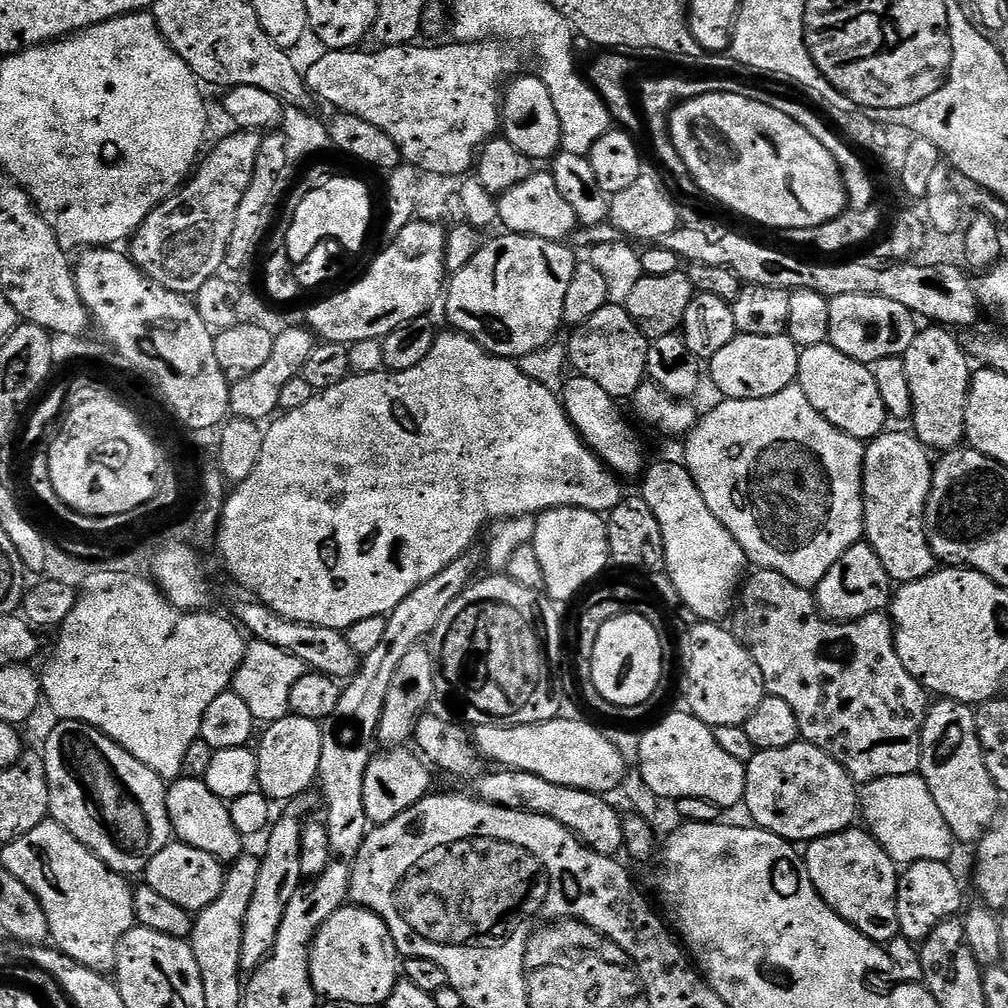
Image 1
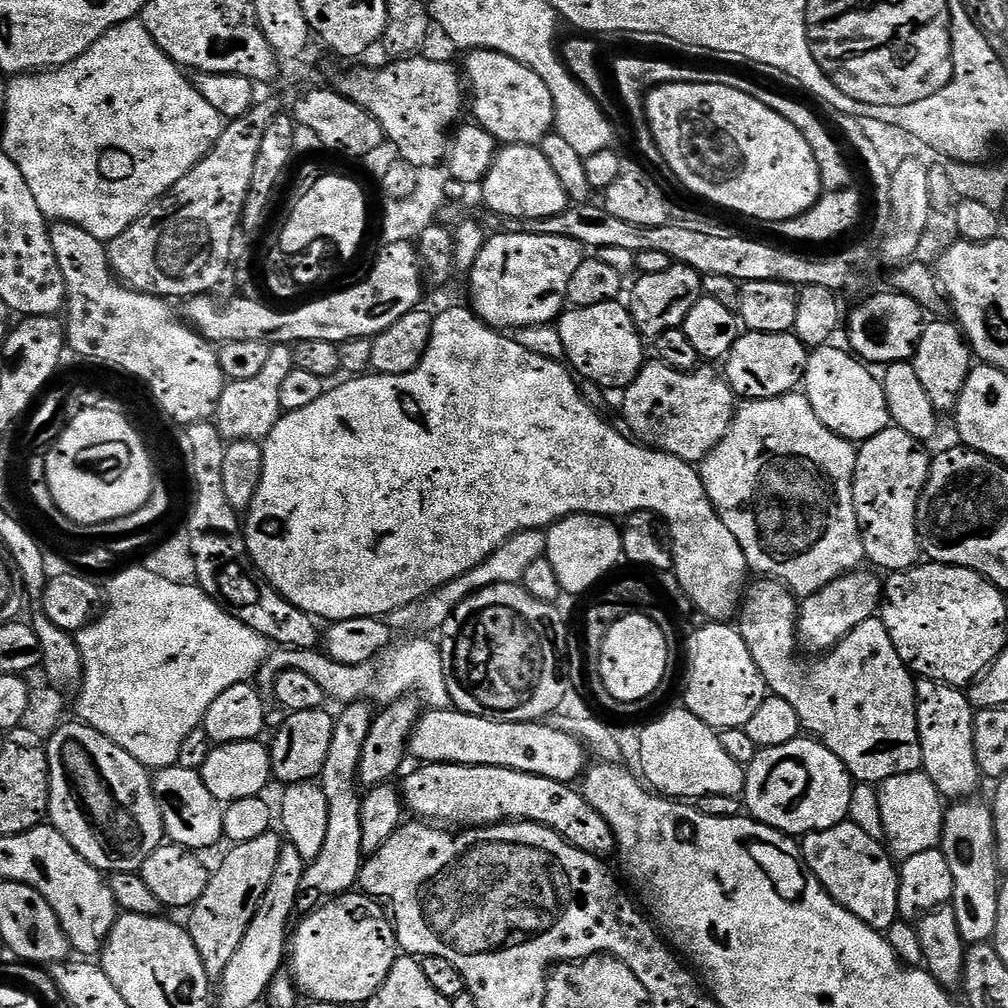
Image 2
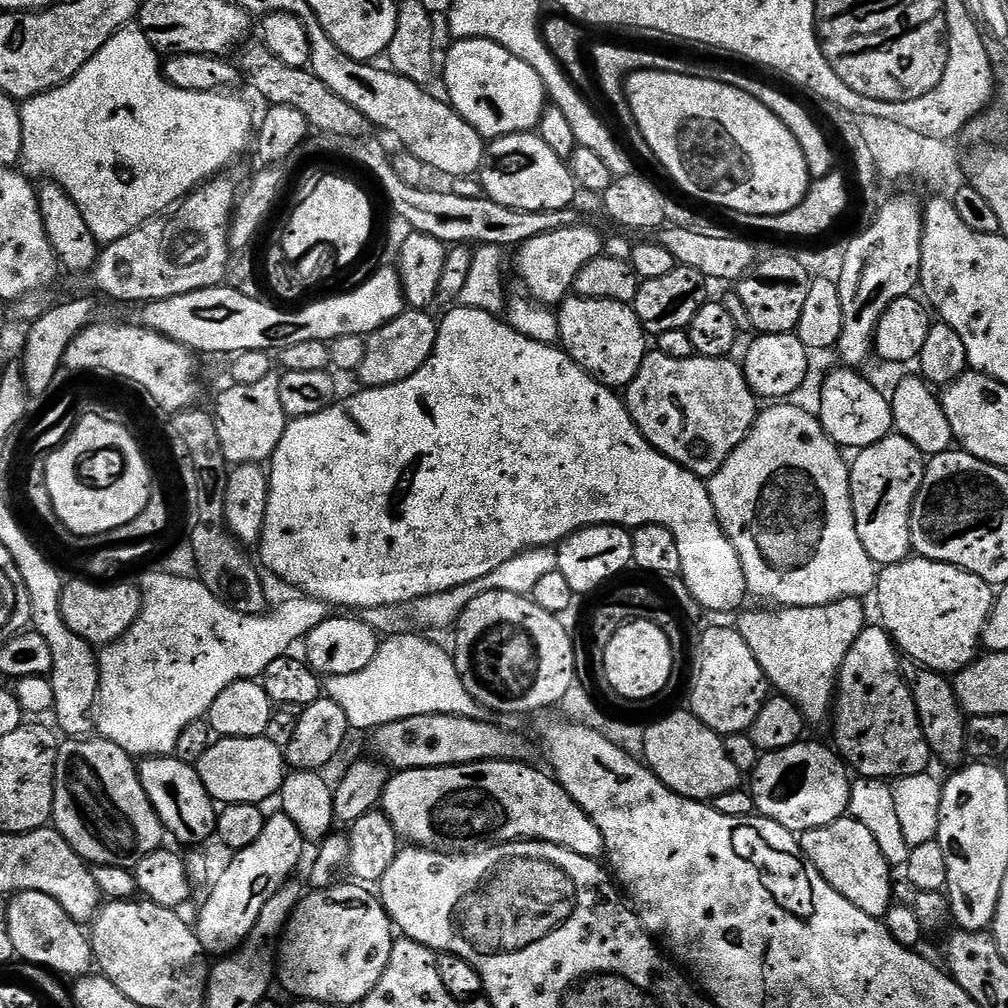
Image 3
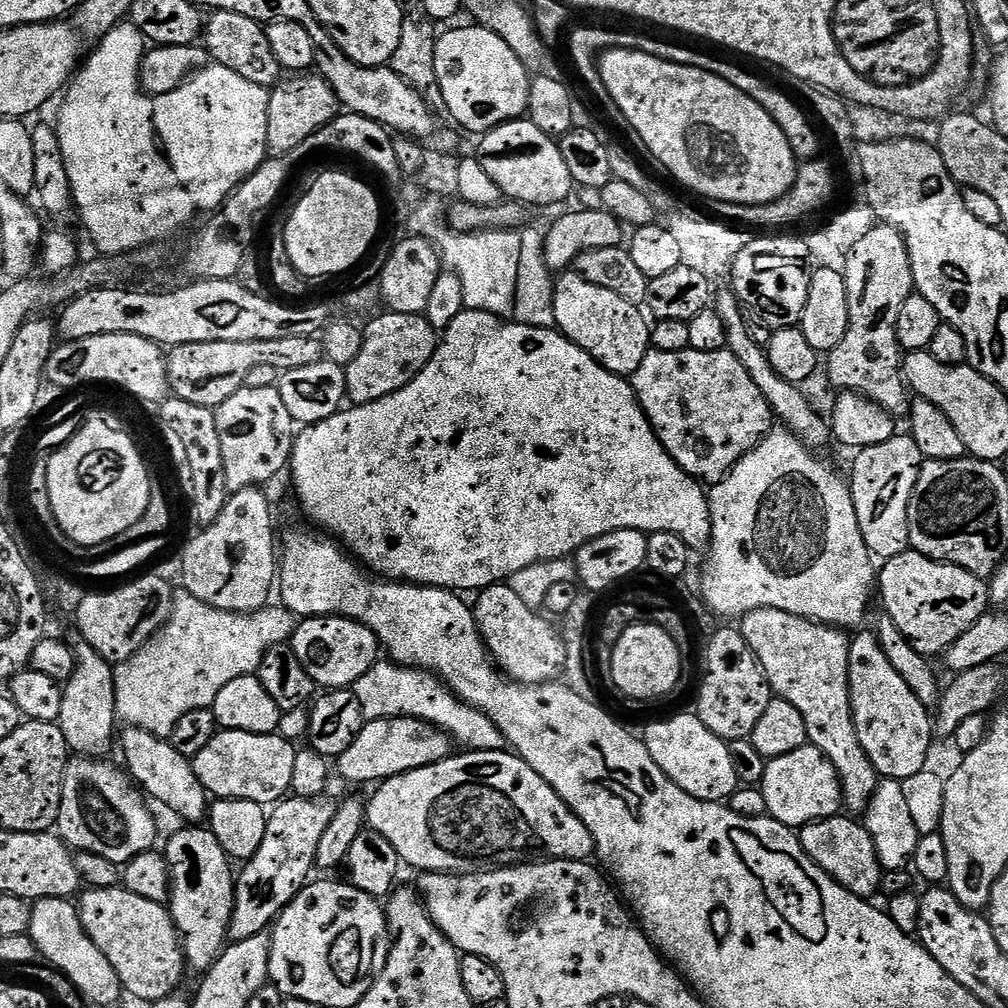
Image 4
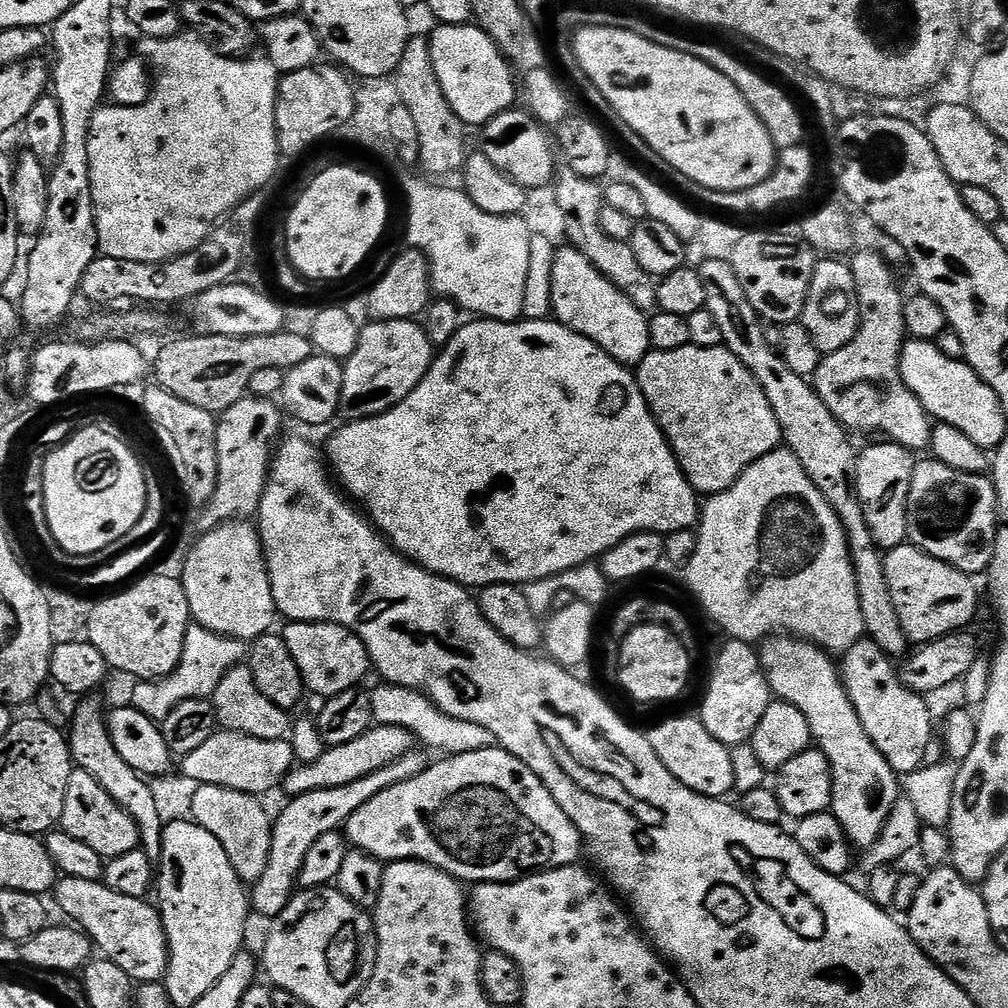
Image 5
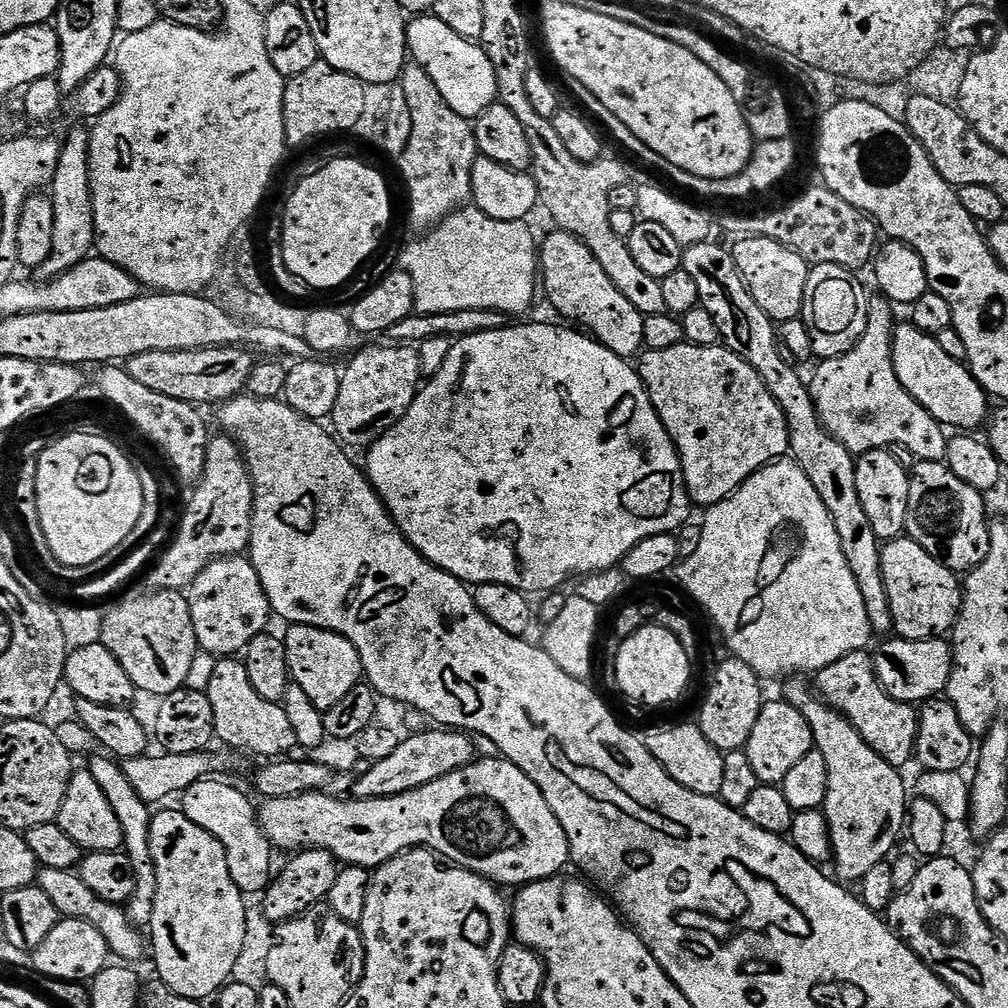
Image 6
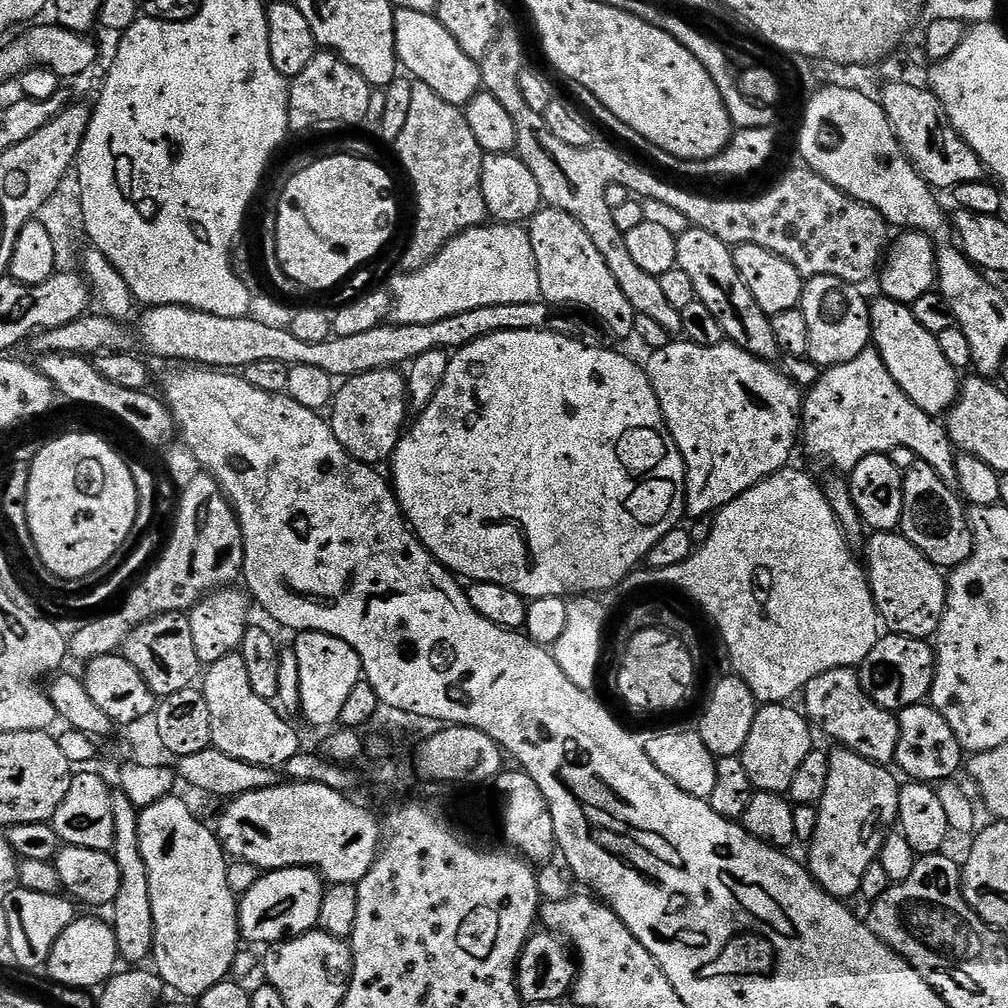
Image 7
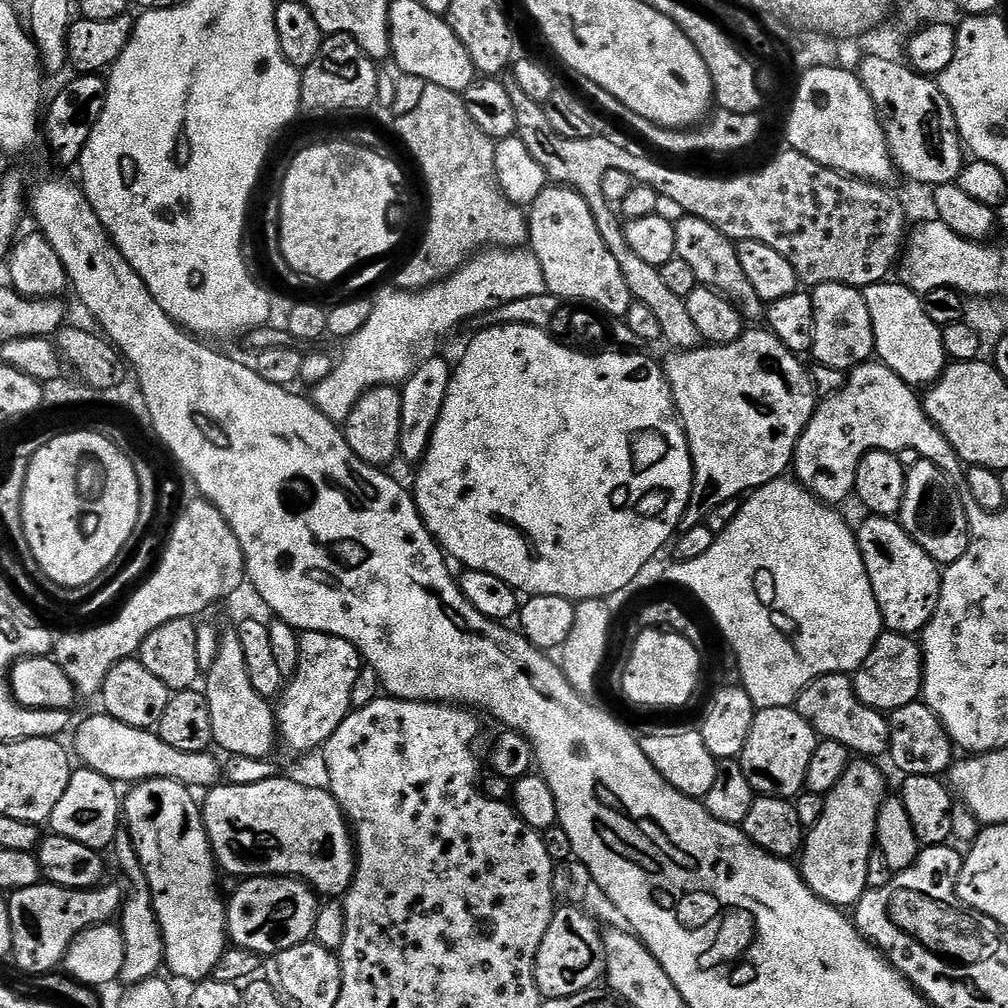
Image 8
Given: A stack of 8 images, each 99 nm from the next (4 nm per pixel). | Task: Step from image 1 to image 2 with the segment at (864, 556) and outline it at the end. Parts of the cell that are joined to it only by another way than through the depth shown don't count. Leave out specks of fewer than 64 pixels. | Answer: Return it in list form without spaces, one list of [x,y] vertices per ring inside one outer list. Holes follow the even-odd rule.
[[[853,570],[844,573],[834,582],[830,582],[820,592],[813,596],[803,597],[798,608],[798,636],[808,648],[813,648],[816,654],[823,654],[834,647],[854,626],[873,619],[880,607],[882,595],[881,577],[876,577],[875,571]]]

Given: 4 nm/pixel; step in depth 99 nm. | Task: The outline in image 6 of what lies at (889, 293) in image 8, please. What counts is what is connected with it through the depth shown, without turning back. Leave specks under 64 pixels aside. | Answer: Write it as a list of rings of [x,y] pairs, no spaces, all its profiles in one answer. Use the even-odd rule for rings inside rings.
[[[904,322],[892,334],[892,361],[898,382],[940,424],[956,428],[952,430],[976,430],[989,419],[988,393],[961,361],[942,350],[937,337],[927,336],[910,322]]]

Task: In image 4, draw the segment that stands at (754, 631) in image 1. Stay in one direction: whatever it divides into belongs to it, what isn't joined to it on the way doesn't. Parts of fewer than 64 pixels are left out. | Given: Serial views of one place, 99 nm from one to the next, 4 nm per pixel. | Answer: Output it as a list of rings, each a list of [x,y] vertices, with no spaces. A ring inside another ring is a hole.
[[[857,631],[848,645],[848,697],[852,703],[852,722],[866,758],[870,758],[881,777],[903,781],[914,778],[914,774],[925,771],[929,767],[928,751],[934,745],[934,720],[930,715],[929,705],[924,704],[906,686],[906,682],[898,675],[898,670],[890,666],[890,658],[882,654],[882,645],[878,642],[875,631]]]

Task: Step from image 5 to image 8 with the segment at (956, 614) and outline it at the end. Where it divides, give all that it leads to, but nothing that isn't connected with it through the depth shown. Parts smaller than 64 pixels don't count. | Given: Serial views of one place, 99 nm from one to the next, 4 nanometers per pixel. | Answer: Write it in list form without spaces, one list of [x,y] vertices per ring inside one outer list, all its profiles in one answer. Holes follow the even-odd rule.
[[[869,515],[868,521],[856,532],[856,541],[866,566],[866,574],[870,574],[870,586],[874,590],[874,598],[878,598],[878,610],[884,619],[884,627],[889,632],[898,632],[901,636],[912,636],[923,633],[924,627],[930,622],[940,597],[941,565],[908,536],[899,519],[887,516]]]

